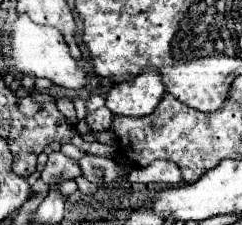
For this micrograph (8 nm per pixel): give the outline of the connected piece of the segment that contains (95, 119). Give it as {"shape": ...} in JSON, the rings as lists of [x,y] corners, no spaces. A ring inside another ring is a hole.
{"shape":[[[101,107],[101,109],[97,109],[97,111],[87,113],[85,121],[87,121],[87,125],[89,125],[93,131],[107,131],[107,129],[111,127],[113,113],[111,113],[107,107]]]}

